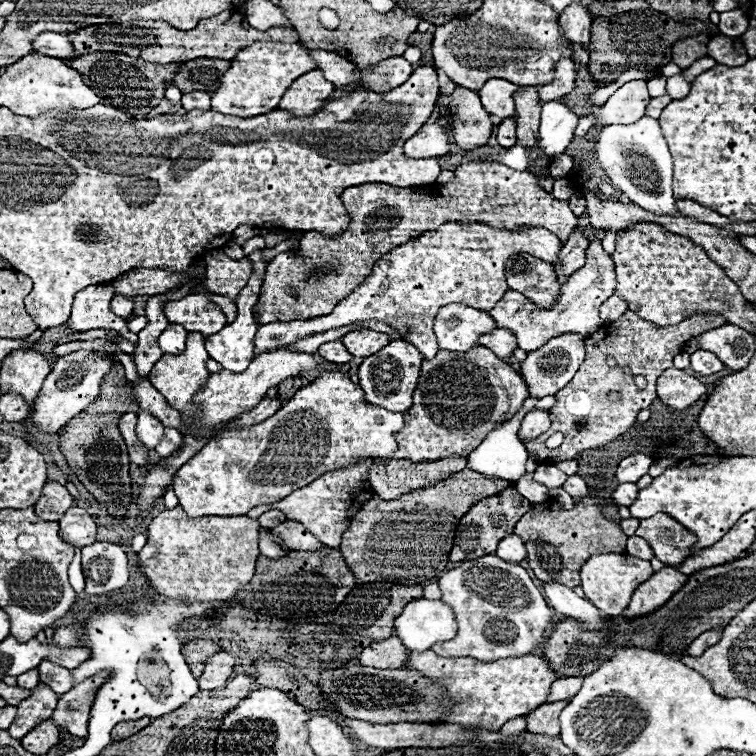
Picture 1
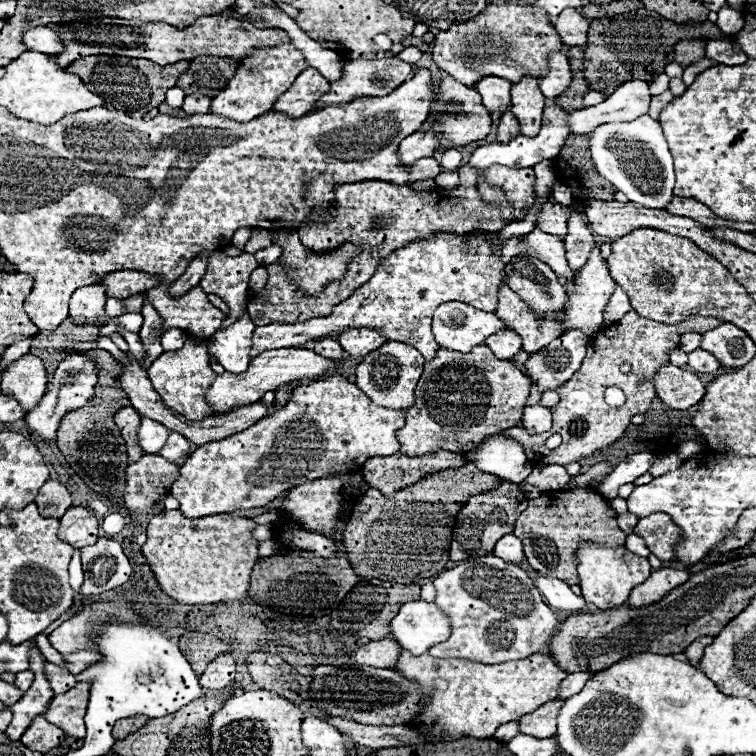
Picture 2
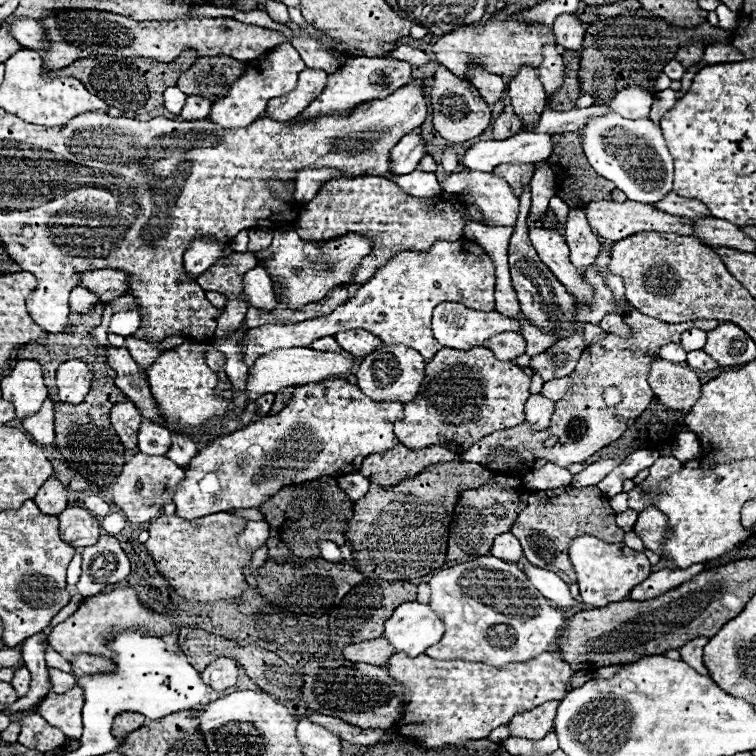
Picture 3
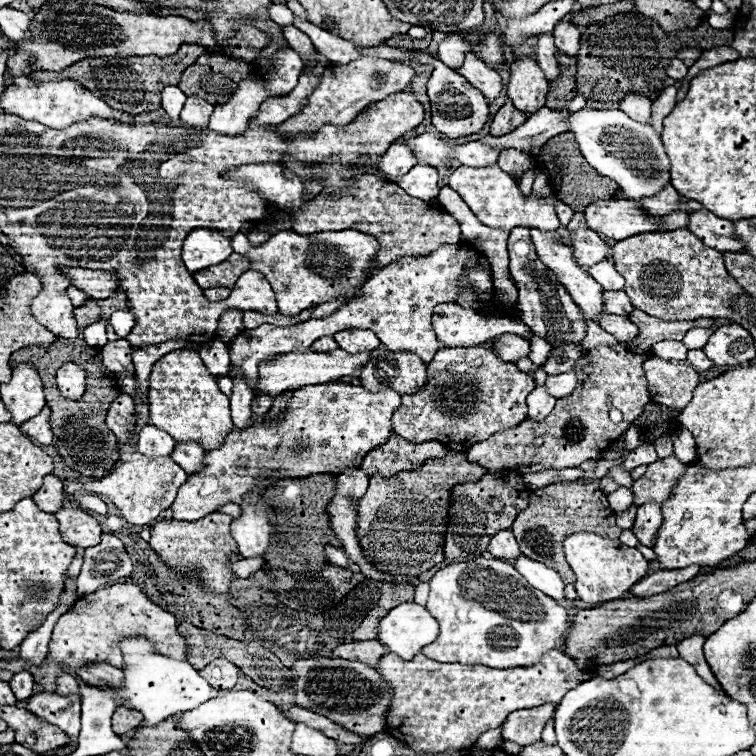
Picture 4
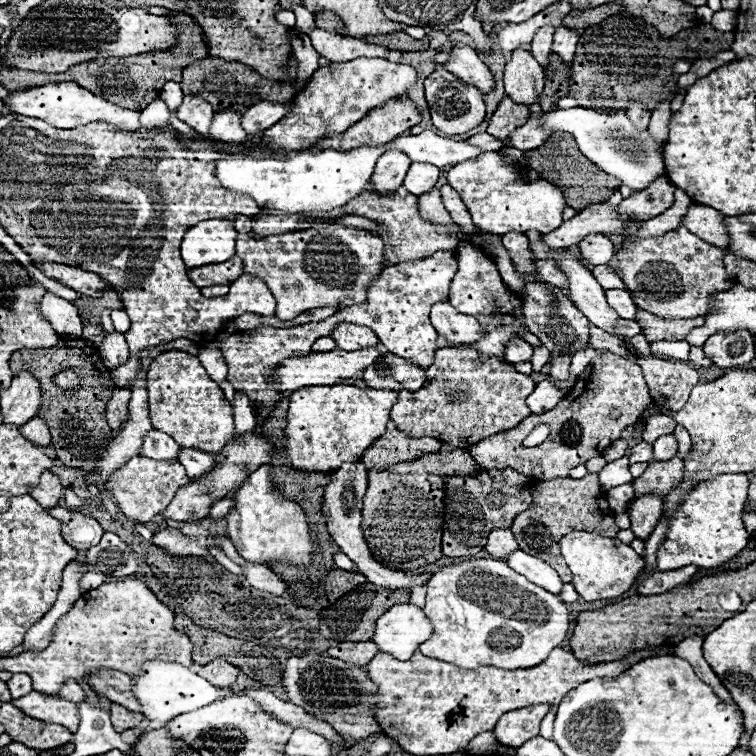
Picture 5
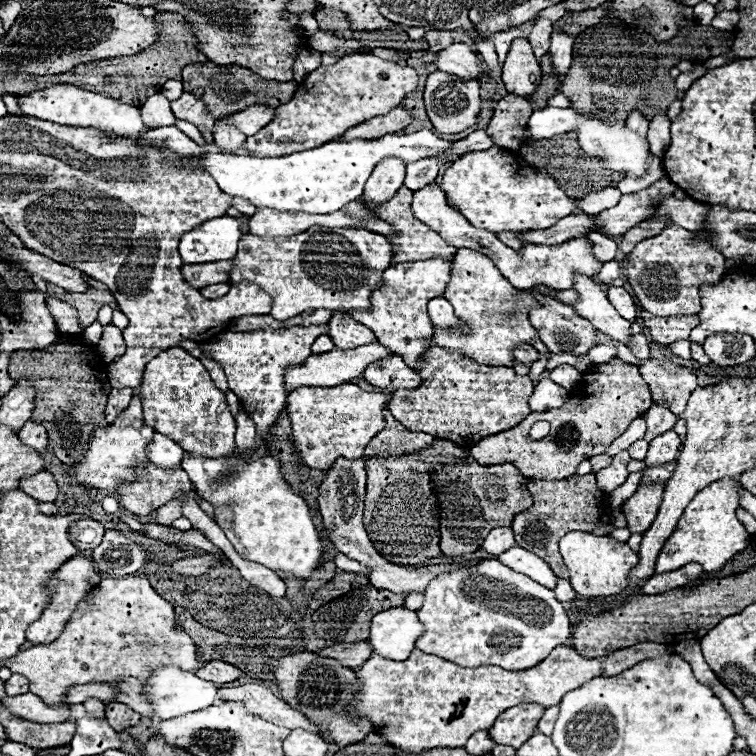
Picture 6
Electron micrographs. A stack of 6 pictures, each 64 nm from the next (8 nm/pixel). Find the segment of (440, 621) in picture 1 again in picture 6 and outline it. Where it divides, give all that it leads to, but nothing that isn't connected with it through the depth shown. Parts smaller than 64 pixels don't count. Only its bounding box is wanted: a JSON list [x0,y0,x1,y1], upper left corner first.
[368,606,424,662]

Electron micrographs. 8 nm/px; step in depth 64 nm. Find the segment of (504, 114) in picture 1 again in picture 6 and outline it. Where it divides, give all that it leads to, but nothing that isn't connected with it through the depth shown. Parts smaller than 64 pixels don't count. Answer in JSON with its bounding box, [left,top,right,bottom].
[436,44,482,78]

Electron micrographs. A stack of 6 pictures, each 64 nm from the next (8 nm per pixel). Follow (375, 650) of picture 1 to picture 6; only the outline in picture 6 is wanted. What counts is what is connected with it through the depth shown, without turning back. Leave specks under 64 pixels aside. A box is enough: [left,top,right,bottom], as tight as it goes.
[318,640,372,668]

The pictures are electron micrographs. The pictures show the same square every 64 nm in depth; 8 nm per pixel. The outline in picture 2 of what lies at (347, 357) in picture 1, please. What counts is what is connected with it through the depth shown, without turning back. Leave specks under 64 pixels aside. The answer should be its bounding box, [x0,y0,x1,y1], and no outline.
[206,338,346,414]

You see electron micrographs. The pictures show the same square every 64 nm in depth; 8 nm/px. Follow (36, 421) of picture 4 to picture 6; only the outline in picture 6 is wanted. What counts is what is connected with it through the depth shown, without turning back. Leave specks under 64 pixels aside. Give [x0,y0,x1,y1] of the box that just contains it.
[18,422,48,452]

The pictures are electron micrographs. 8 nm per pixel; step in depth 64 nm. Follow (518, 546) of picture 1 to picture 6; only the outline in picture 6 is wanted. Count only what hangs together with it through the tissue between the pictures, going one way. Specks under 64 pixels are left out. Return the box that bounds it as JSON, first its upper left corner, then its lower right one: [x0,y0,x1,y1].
[482,526,514,556]

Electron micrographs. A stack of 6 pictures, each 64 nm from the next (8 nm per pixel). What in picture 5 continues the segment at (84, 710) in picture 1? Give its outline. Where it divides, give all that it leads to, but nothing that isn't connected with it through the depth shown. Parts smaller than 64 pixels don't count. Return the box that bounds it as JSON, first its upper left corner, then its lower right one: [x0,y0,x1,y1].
[10,690,80,732]

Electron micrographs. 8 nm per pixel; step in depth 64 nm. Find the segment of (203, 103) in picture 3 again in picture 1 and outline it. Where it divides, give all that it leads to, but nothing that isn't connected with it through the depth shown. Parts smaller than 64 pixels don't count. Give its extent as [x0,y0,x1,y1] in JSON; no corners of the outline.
[182,92,210,110]

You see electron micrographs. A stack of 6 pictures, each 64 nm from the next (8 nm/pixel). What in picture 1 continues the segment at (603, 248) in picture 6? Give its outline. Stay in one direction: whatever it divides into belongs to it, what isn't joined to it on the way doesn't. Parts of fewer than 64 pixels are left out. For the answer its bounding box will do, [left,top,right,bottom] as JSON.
[556,226,588,278]

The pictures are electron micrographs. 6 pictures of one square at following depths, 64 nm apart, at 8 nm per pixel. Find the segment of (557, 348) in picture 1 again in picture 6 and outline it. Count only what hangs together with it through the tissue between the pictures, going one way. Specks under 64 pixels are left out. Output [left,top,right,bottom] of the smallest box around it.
[550,364,580,390]

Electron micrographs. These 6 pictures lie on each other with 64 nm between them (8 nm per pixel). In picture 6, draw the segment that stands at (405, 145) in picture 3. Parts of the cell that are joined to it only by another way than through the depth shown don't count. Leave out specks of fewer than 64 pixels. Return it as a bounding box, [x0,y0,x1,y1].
[362,158,406,208]

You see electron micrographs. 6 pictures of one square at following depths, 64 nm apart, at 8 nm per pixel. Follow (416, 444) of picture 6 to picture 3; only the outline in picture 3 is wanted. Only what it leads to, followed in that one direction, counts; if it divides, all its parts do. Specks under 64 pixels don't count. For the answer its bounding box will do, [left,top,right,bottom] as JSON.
[360,442,456,488]

